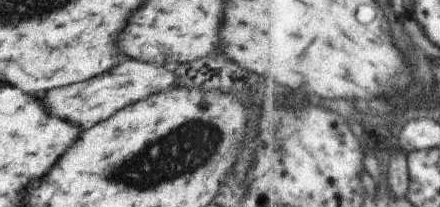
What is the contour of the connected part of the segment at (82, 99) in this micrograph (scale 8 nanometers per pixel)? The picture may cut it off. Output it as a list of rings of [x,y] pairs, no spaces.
[[[124,57],[123,63],[117,63],[111,71],[105,71],[103,75],[97,75],[83,83],[73,83],[73,85],[49,91],[43,99],[43,103],[57,117],[73,121],[73,123],[89,129],[89,127],[105,121],[109,115],[115,115],[123,107],[138,103],[139,99],[146,99],[147,95],[173,87],[175,81],[177,81],[175,73],[171,73],[167,66],[143,63],[143,61]]]

